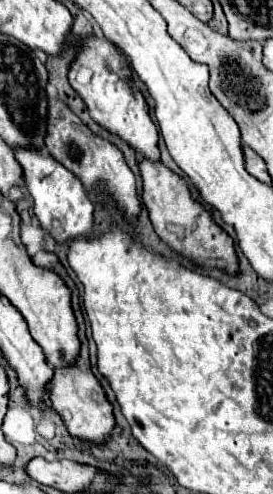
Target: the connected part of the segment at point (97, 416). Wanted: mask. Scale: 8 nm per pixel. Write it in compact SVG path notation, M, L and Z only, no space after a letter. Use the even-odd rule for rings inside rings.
M77 311L75 315L79 315L79 339L81 339L81 349L79 349L79 357L75 359L73 365L69 367L61 367L55 369L53 379L47 383L47 395L51 399L53 409L61 415L65 427L69 429L69 433L73 437L83 437L87 441L103 441L103 437L107 433L111 433L111 429L115 427L115 419L113 419L113 409L111 403L107 401L103 387L99 385L97 377L91 373L89 367L89 349L87 349L87 337L85 337L85 323L81 317L81 311Z

